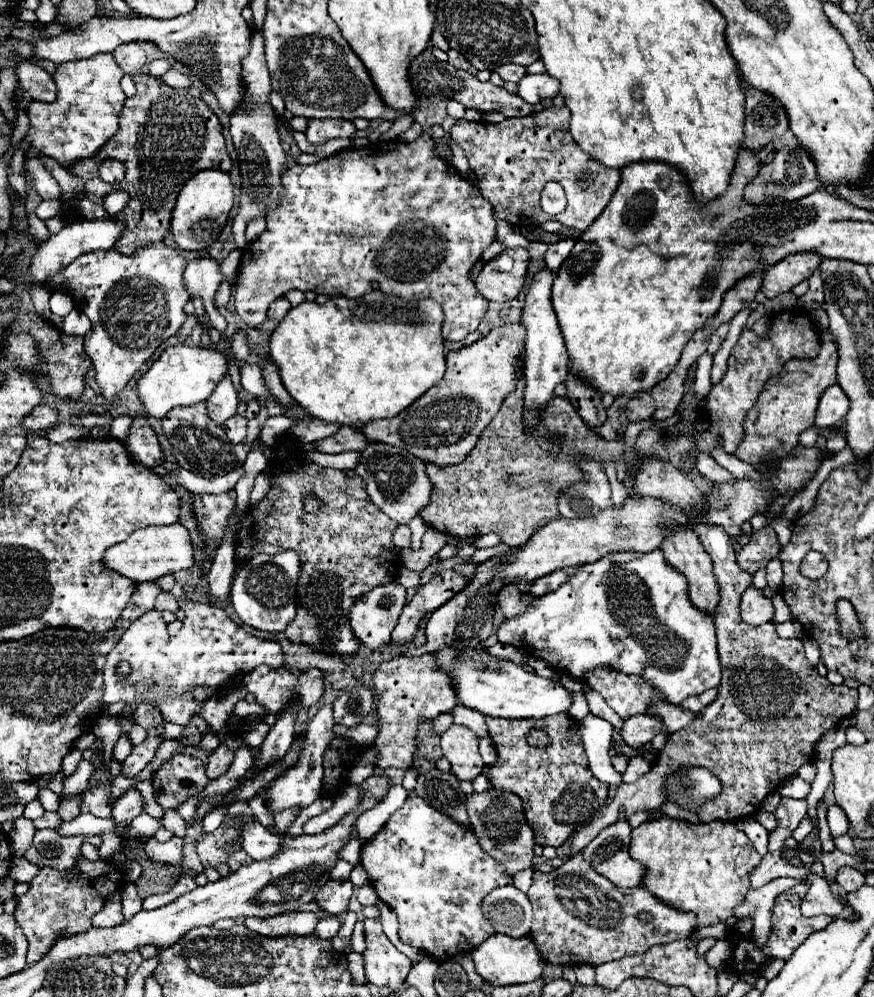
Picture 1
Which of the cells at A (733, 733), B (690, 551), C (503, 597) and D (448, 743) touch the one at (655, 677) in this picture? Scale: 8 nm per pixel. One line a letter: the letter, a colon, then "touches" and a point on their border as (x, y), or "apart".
A: touches (717, 651)
B: touches (686, 584)
C: touches (521, 612)
D: apart

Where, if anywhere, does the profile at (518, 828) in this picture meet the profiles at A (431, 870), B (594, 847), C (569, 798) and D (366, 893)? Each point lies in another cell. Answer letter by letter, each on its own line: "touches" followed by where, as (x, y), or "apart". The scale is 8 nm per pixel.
A: touches (488, 852)
B: apart
C: touches (522, 810)
D: apart

